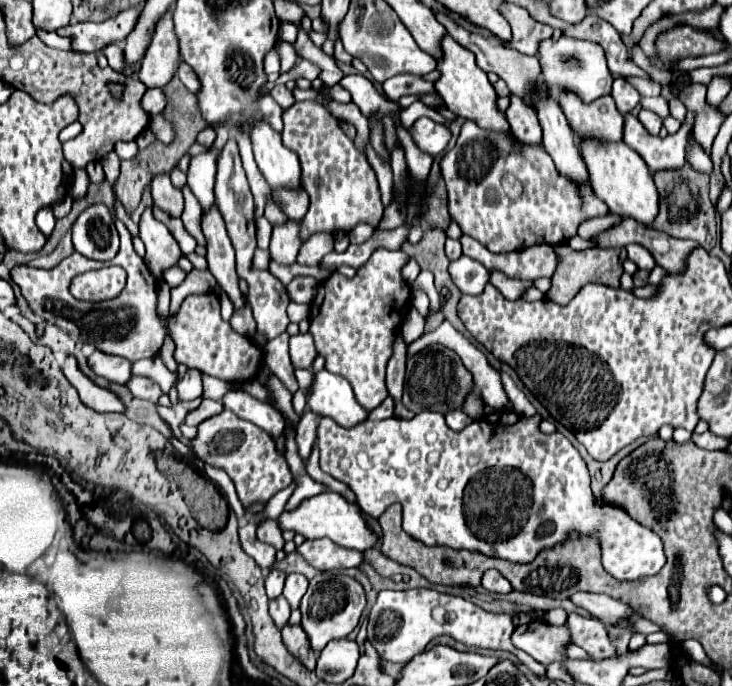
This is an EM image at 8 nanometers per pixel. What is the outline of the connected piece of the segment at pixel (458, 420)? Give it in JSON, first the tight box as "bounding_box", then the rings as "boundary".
{"bounding_box":[445,410,473,430],"boundary":[[[453,410],[445,416],[445,422],[451,430],[463,430],[463,426],[467,426],[467,422],[473,422],[469,416],[465,416],[461,410]]]}

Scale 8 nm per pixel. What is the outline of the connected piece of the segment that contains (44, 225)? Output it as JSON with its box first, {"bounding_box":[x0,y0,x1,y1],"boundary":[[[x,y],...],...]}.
{"bounding_box":[37,208,56,236],"boundary":[[[43,208],[39,214],[37,214],[37,227],[45,236],[49,236],[56,224],[52,208]]]}

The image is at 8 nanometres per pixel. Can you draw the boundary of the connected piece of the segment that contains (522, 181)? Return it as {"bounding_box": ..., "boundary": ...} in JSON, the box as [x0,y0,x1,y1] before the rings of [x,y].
{"bounding_box":[441,120,609,254],"boundary":[[[469,120],[465,122],[455,146],[443,154],[441,174],[449,192],[451,218],[461,224],[465,222],[465,234],[471,234],[493,254],[525,250],[535,244],[559,246],[577,234],[581,222],[609,214],[609,206],[601,202],[587,184],[579,186],[557,172],[553,160],[547,158],[543,144],[523,144],[513,134],[485,130]]]}

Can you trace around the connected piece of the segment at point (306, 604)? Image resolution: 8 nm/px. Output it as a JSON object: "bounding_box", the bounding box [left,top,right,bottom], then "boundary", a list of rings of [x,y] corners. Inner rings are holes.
{"bounding_box":[299,572,367,652],"boundary":[[[321,572],[315,578],[311,578],[309,588],[299,606],[303,612],[301,626],[303,630],[307,630],[311,648],[315,652],[321,652],[327,646],[327,642],[349,636],[359,624],[365,604],[367,604],[367,598],[365,598],[363,586],[355,578],[343,572]]]}

